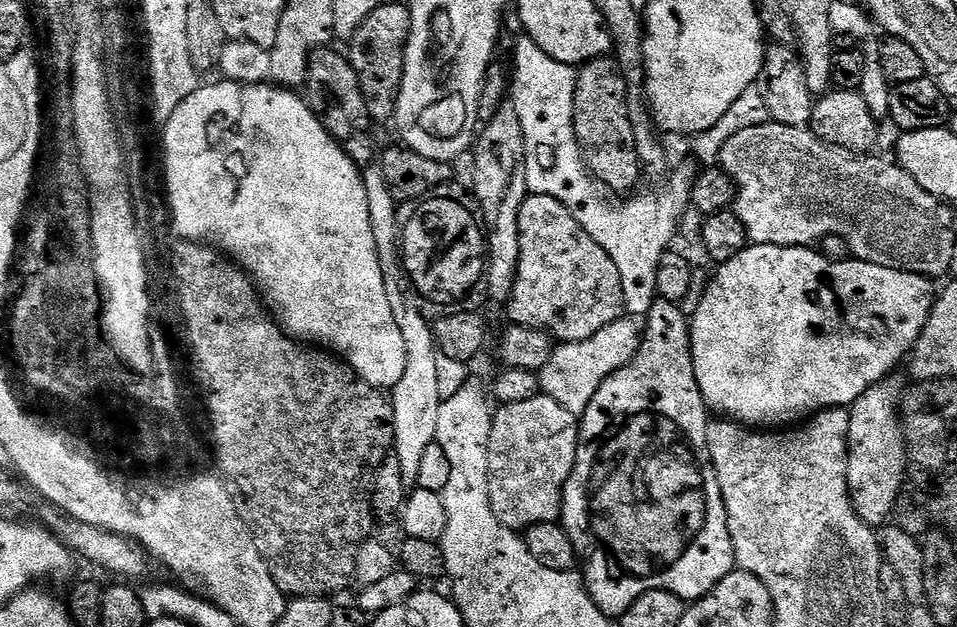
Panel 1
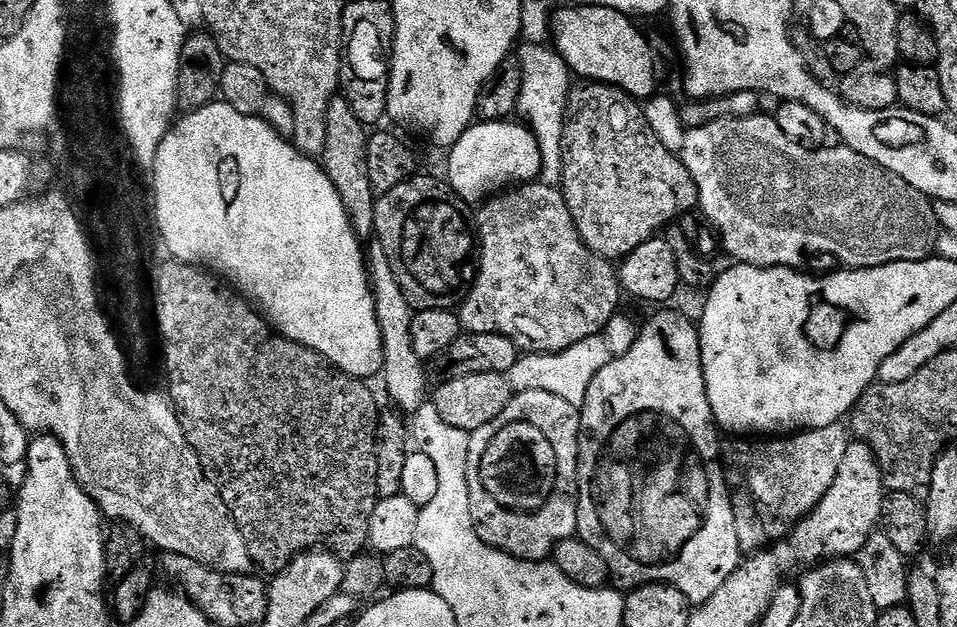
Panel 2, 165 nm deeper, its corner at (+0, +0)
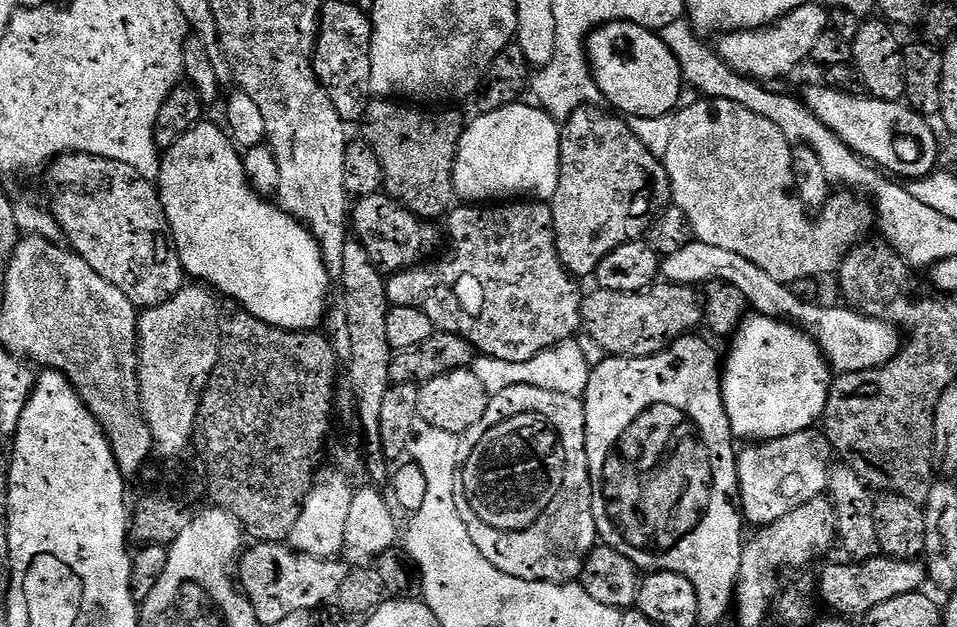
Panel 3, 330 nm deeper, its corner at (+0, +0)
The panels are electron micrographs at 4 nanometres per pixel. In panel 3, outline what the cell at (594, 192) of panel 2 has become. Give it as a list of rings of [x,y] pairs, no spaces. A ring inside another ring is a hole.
[[[600,106],[580,108],[574,114],[570,114],[568,120],[563,121],[560,129],[560,177],[558,178],[558,190],[552,195],[550,201],[552,217],[554,218],[552,232],[556,236],[556,249],[558,250],[558,258],[562,262],[562,266],[576,278],[581,278],[580,276],[591,277],[596,271],[598,262],[602,262],[602,258],[606,258],[606,254],[618,250],[618,246],[628,244],[631,240],[641,239],[647,233],[650,225],[655,222],[656,217],[665,208],[669,207],[672,199],[672,183],[668,181],[663,159],[655,156],[650,150],[646,150],[646,146],[630,130],[627,119],[621,118],[611,111],[608,111],[609,113],[603,112],[602,109],[603,107]]]

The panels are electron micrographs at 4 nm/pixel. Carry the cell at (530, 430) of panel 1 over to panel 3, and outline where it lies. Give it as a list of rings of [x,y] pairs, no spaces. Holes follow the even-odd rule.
[[[506,386],[506,390],[491,396],[482,420],[459,435],[460,451],[464,454],[472,452],[485,432],[494,430],[494,426],[518,414],[538,414],[546,418],[558,434],[560,448],[564,452],[564,473],[562,486],[558,486],[558,494],[554,494],[554,502],[550,502],[543,514],[521,532],[503,532],[482,522],[482,518],[478,518],[478,514],[474,514],[474,510],[463,502],[458,506],[458,514],[474,546],[478,546],[478,554],[482,554],[490,566],[498,566],[502,574],[551,584],[579,581],[586,558],[598,544],[598,527],[594,520],[598,494],[592,488],[590,462],[586,458],[586,410],[583,399],[570,394],[554,394],[554,390],[541,390],[538,386]]]

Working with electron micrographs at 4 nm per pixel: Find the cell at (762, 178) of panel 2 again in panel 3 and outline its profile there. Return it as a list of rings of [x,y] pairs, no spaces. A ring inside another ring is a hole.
[[[700,98],[689,108],[681,108],[672,120],[674,134],[662,158],[668,181],[672,183],[671,203],[686,214],[692,235],[706,246],[742,254],[758,270],[766,270],[779,284],[790,285],[800,279],[823,278],[839,273],[845,256],[865,243],[877,227],[875,211],[859,195],[840,190],[829,195],[828,203],[819,209],[820,225],[812,225],[809,209],[796,196],[792,182],[793,145],[783,137],[778,126],[744,106],[732,101]]]

